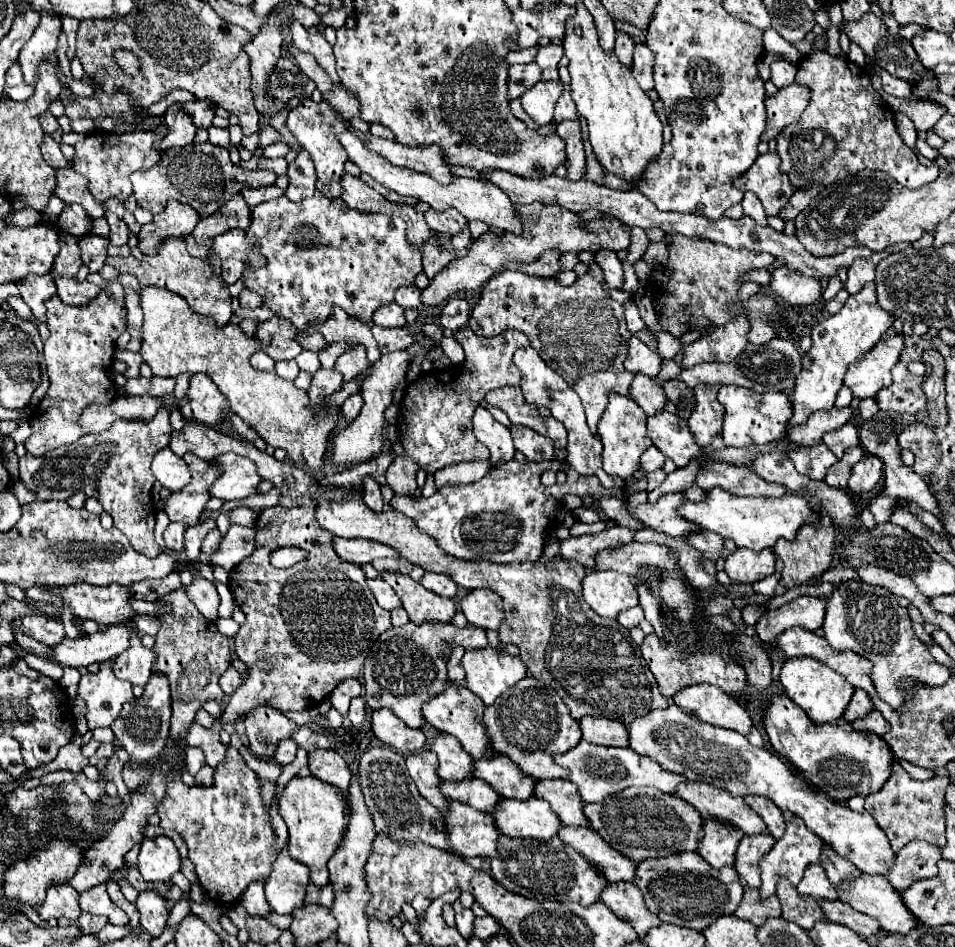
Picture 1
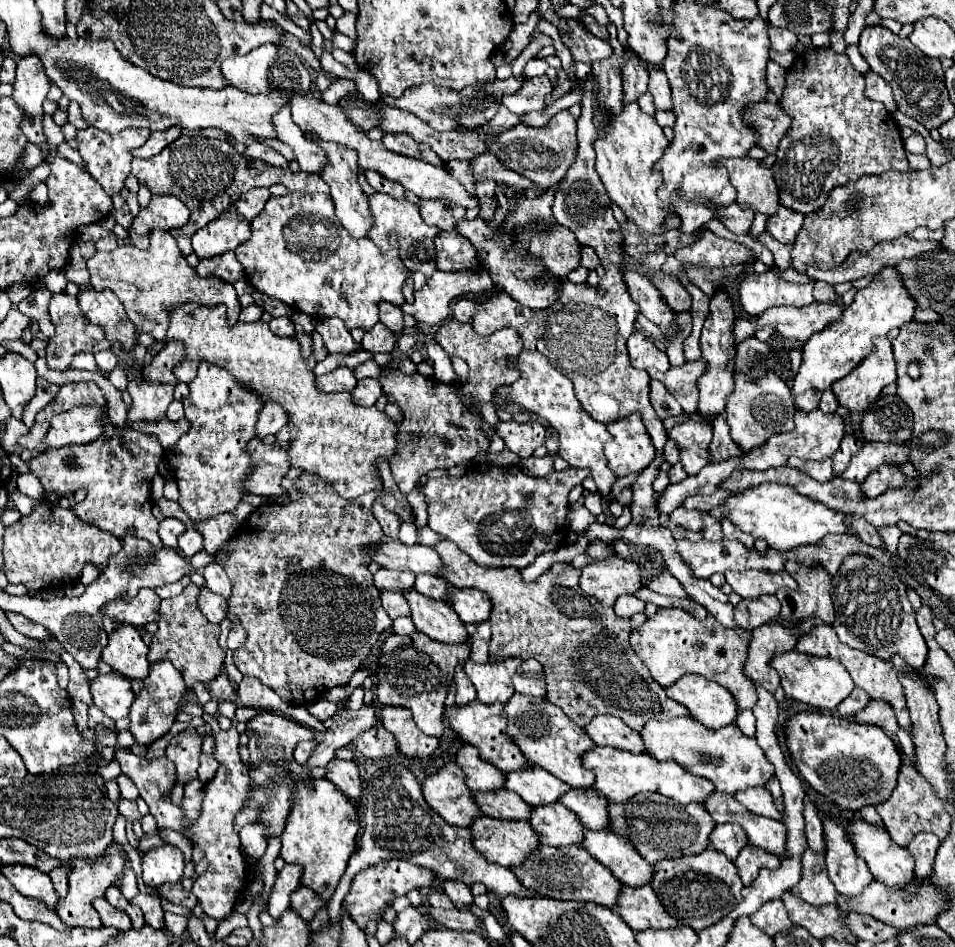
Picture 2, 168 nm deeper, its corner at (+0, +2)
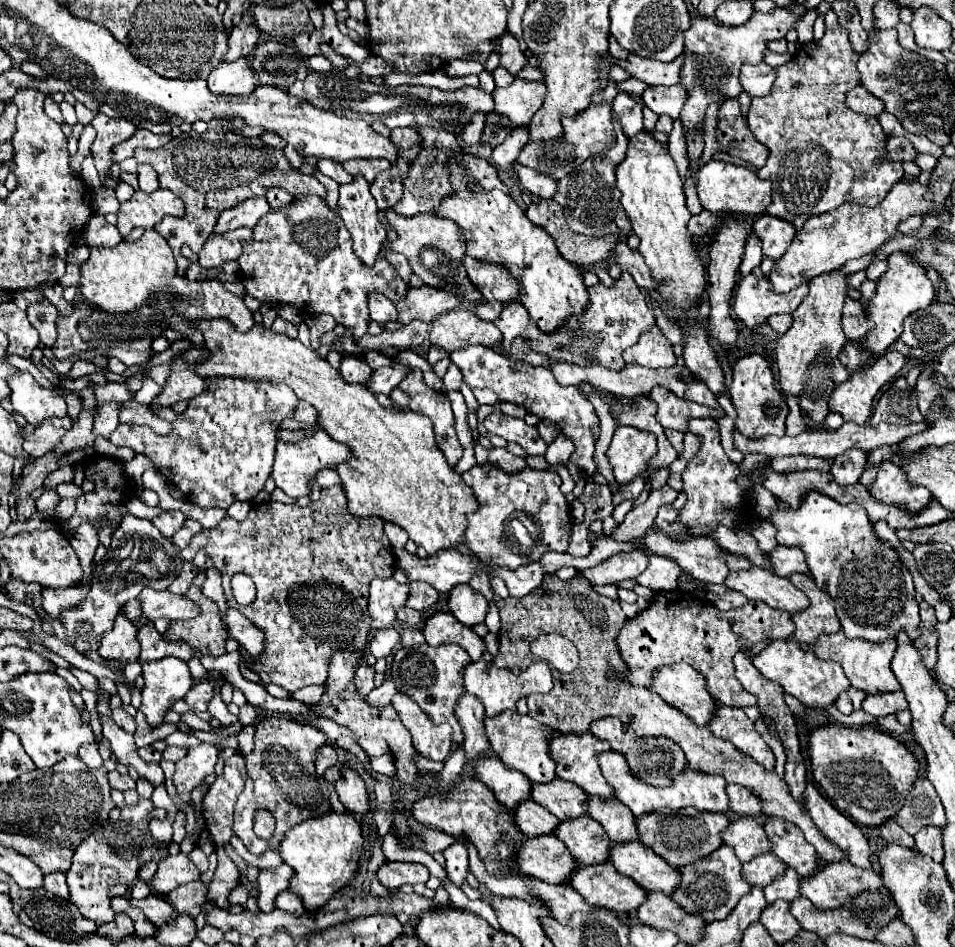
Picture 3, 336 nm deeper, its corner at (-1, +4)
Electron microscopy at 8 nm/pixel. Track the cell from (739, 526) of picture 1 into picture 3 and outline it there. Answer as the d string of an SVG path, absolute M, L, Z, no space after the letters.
M809 491L797 509L791 509L787 501L777 499L777 509L767 517L777 529L777 543L785 547L801 547L807 555L807 565L813 573L817 587L827 591L837 605L837 619L841 629L849 639L865 639L871 643L883 643L889 637L897 637L899 631L905 631L911 641L915 641L919 633L919 605L915 601L915 587L909 569L899 561L897 553L889 547L881 547L877 543L877 535L873 533L873 525L869 525L867 513L861 505L841 505L831 497Z

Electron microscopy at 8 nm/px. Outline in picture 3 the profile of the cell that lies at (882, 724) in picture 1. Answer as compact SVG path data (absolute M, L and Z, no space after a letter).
M895 691L895 693L879 693L879 695L867 695L863 701L863 711L871 713L873 717L885 717L897 711L907 709L907 701L903 691Z

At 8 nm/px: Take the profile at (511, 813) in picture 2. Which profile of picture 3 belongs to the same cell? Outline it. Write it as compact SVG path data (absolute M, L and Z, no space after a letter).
M531 799L521 801L513 811L511 811L515 825L521 829L523 835L527 837L537 837L537 835L545 835L555 831L555 827L559 825L559 819L555 815L551 815L549 811L545 811L545 807L533 803Z

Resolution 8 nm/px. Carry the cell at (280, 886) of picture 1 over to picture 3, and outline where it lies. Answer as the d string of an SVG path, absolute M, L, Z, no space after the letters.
M283 863L275 869L261 869L259 873L259 909L263 913L269 913L275 909L275 899L281 891L285 891L289 887L289 881L293 879L293 869Z

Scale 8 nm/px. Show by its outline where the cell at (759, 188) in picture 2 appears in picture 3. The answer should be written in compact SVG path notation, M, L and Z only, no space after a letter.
M711 159L707 165L703 165L697 171L697 179L699 179L699 185L697 185L699 201L705 209L713 213L739 213L739 215L759 217L771 205L771 183L765 179L759 179L757 173L745 167L739 167L735 163Z

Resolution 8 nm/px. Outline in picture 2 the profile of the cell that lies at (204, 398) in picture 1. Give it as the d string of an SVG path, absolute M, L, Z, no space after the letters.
M200 363L196 379L188 387L190 387L190 395L182 403L184 403L186 419L190 423L190 431L184 437L180 437L176 447L164 451L164 461L168 463L168 467L172 467L170 471L178 483L180 507L190 519L200 521L200 519L216 517L226 511L234 511L236 505L246 495L244 481L248 479L254 467L246 451L246 445L256 437L256 417L264 407L264 401L260 393L252 393L250 389L244 389L244 385L236 383L236 377L232 377L232 373L210 363Z

